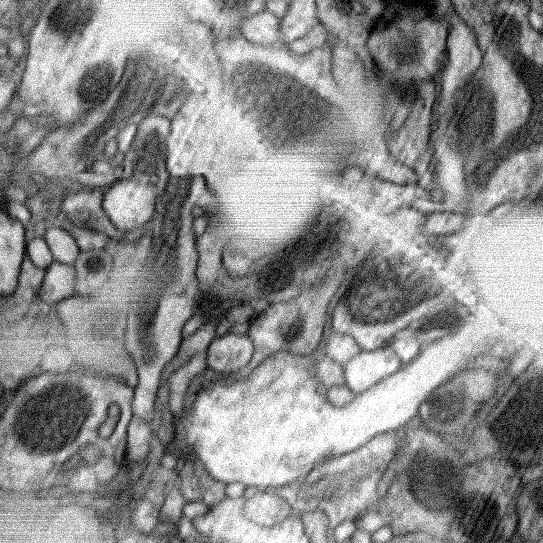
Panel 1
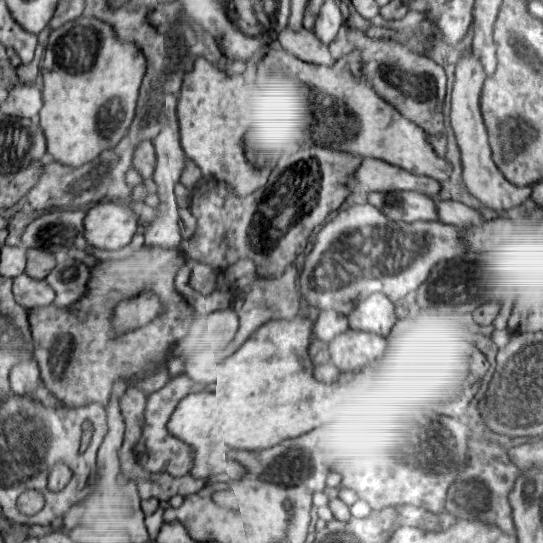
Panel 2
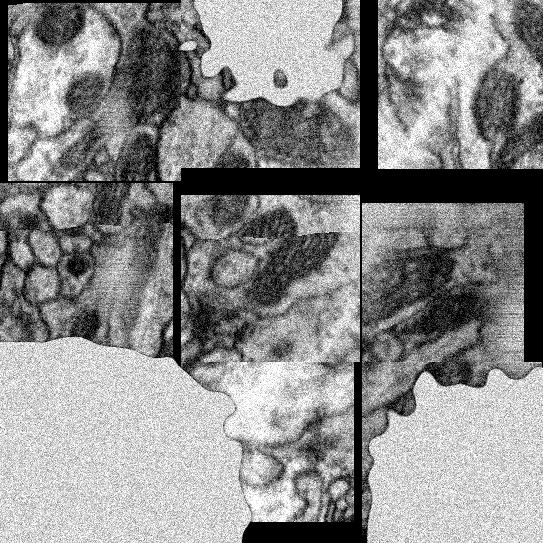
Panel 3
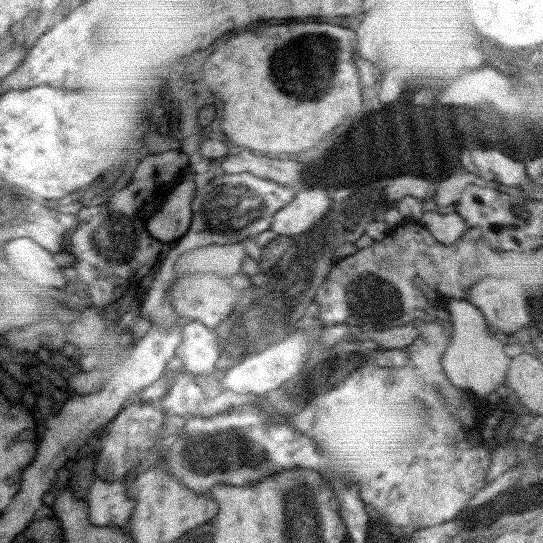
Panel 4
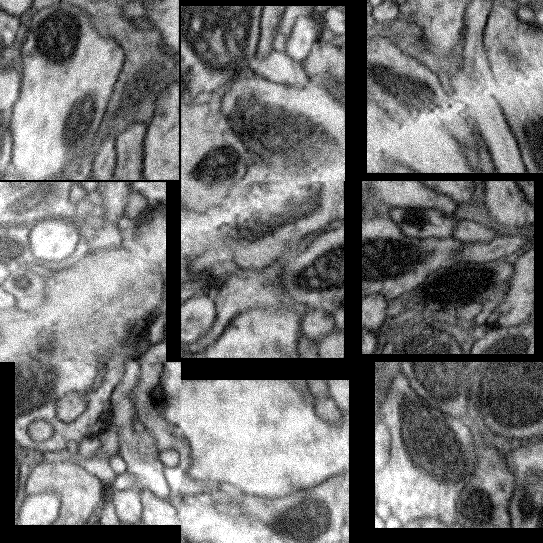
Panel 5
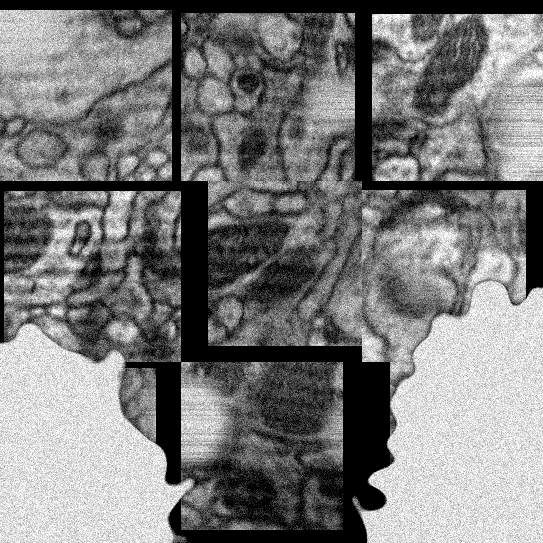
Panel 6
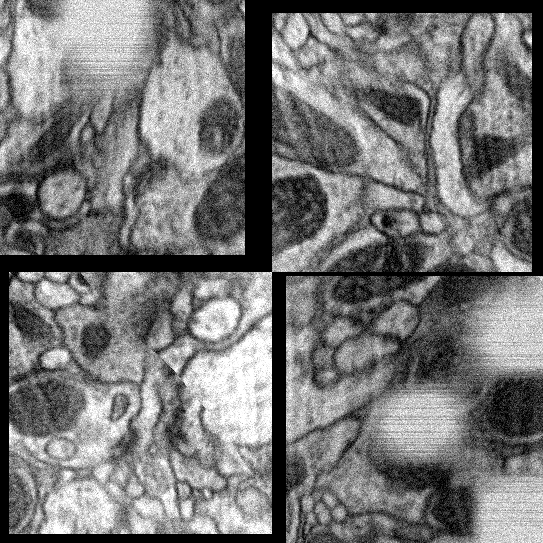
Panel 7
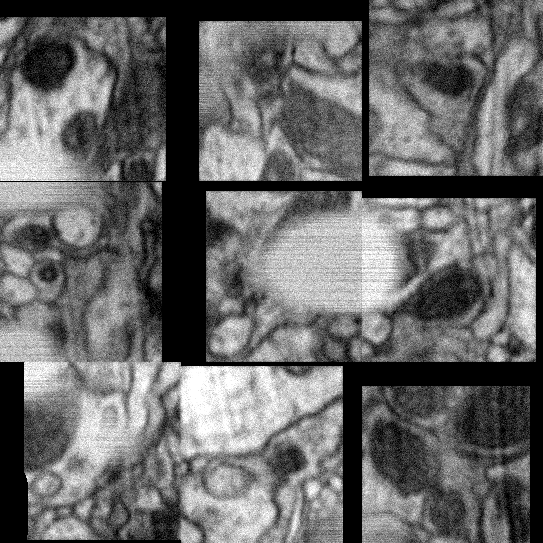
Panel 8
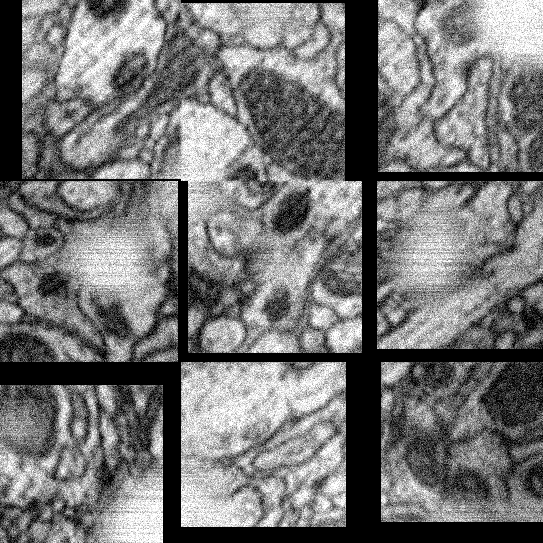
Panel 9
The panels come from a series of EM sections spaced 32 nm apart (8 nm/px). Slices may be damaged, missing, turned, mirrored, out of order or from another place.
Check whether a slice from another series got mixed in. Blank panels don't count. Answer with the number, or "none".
4

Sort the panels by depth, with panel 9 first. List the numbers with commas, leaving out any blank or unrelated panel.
9, 1, 3, 6, 8, 7, 2, 5

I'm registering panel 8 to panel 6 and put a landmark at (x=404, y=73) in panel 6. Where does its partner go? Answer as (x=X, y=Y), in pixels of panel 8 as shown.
(x=255, y=226)

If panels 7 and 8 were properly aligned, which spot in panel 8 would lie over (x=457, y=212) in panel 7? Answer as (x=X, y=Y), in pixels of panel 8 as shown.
(x=477, y=204)

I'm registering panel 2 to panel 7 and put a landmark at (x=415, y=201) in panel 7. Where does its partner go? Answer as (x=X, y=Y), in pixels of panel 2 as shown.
(x=428, y=185)

